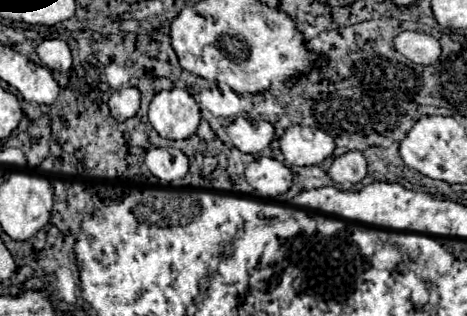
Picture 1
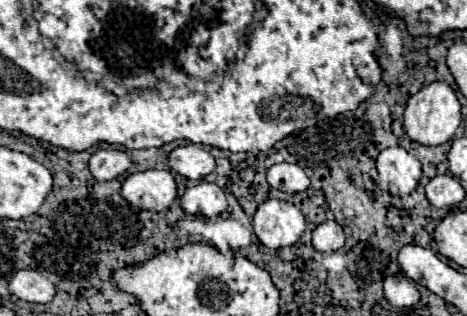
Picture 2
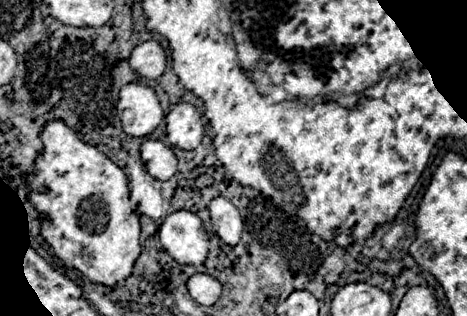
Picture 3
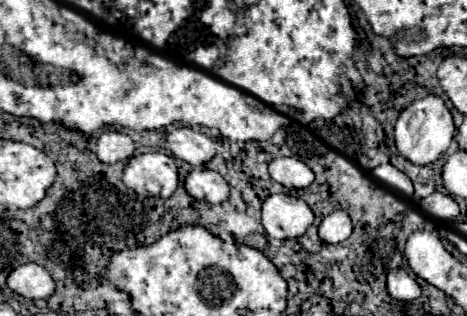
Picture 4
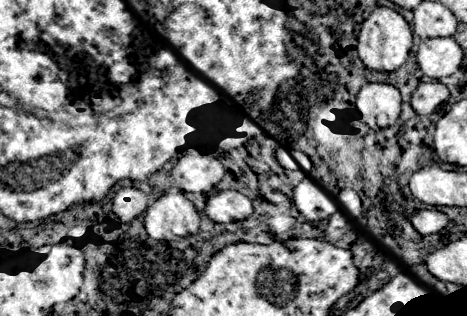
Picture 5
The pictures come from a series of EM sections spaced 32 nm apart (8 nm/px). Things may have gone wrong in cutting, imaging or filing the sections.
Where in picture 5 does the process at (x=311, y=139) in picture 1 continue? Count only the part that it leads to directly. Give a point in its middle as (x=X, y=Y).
(x=174, y=216)

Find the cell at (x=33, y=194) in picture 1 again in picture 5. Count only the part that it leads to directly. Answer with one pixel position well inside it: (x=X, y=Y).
(x=385, y=41)

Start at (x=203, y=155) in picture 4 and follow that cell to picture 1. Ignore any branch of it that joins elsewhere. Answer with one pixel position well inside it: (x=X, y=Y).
(x=269, y=176)

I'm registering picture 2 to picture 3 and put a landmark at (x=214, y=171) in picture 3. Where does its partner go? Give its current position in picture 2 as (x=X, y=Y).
(x=245, y=161)

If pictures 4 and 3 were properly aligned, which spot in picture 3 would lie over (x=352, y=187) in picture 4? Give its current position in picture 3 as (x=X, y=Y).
(x=246, y=283)

